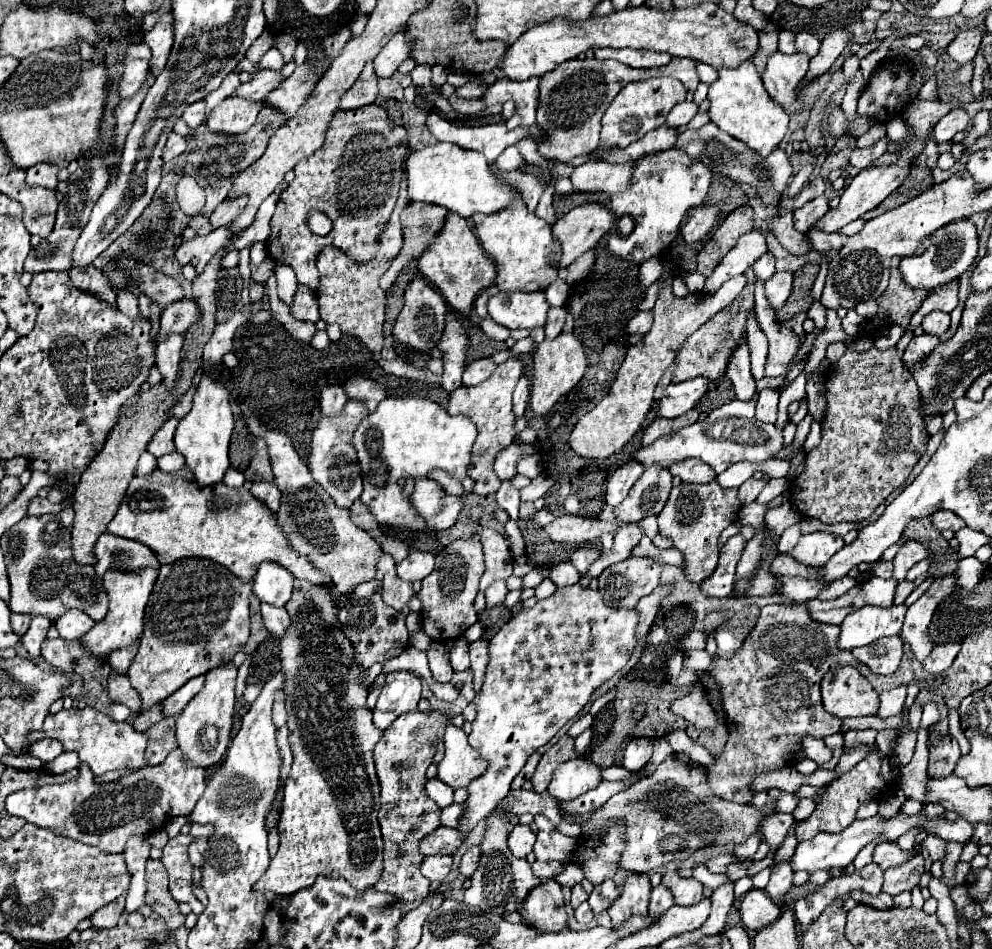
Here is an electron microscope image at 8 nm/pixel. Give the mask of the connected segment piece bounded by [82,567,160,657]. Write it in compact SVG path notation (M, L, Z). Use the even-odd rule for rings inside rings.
M146 567L146 569L138 569L138 571L118 571L118 569L108 569L104 573L104 587L108 591L108 599L110 599L110 613L106 615L106 619L102 623L96 623L86 637L82 637L82 643L86 645L86 649L106 657L108 653L116 651L116 649L124 649L132 643L136 643L142 635L144 629L144 607L148 601L148 595L156 583L158 577L158 569Z

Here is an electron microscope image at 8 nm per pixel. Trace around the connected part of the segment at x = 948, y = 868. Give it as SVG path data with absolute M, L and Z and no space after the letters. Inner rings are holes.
M948 843L948 853L946 853L946 861L942 865L944 869L944 883L952 889L954 887L954 869L956 869L956 863L958 863L958 857L960 857L960 851L962 851L962 845L954 845L954 843Z

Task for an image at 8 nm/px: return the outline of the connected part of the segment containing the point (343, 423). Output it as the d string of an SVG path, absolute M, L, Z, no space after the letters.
M350 399L346 409L338 417L320 417L320 423L312 437L312 449L310 449L310 473L316 483L324 487L324 491L336 501L338 507L348 509L360 495L362 495L362 473L358 465L358 457L352 447L352 431L366 415L366 409L362 401Z

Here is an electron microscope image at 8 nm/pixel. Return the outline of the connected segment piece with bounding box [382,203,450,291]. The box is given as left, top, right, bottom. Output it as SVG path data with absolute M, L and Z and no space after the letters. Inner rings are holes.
M410 203L402 213L400 213L400 223L402 223L402 233L404 233L404 247L400 255L392 261L390 269L382 277L382 289L390 289L400 275L400 271L412 261L418 259L422 251L432 245L436 235L440 233L448 209L442 209L438 205L426 205L426 203Z

